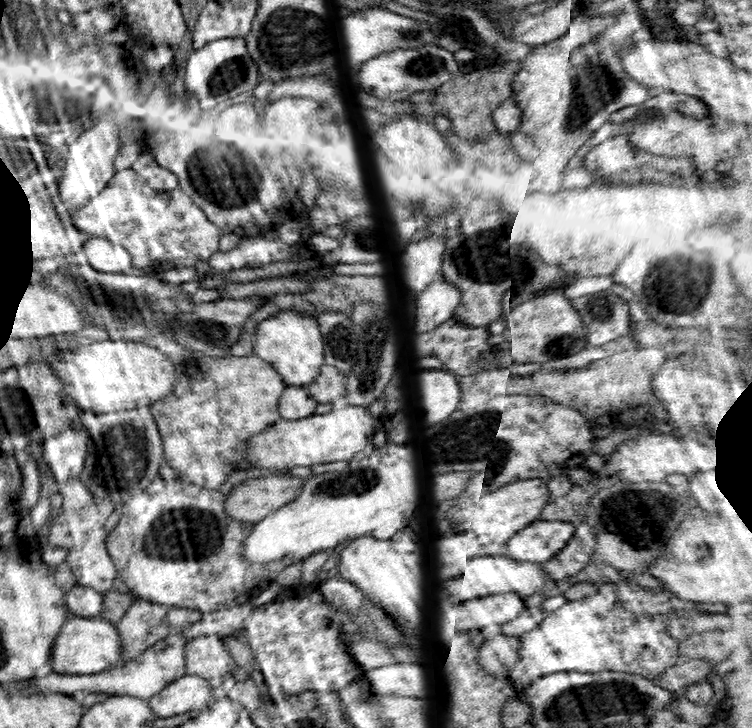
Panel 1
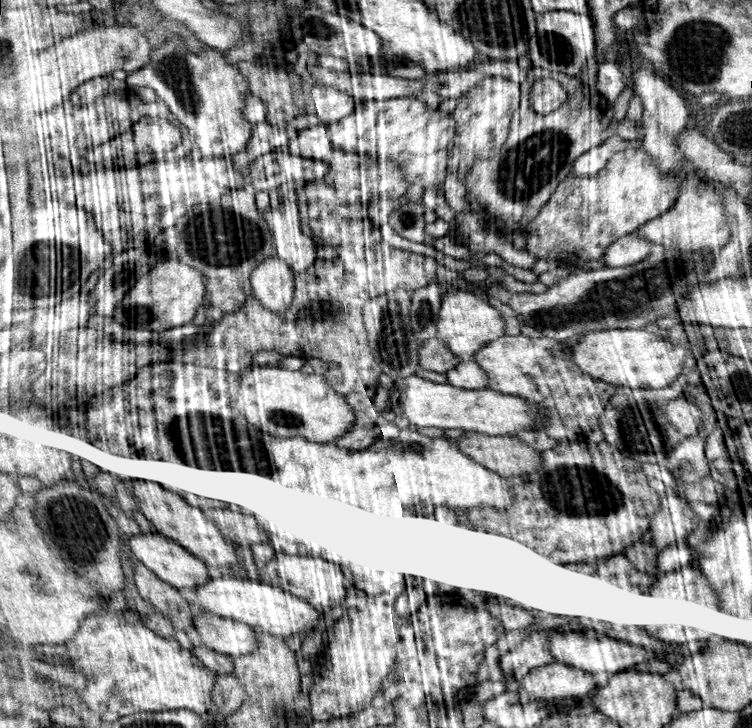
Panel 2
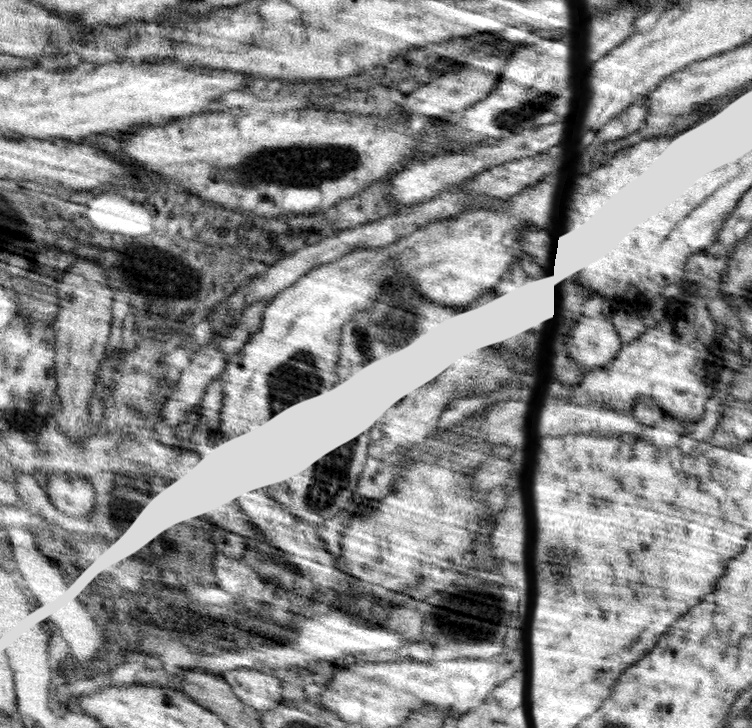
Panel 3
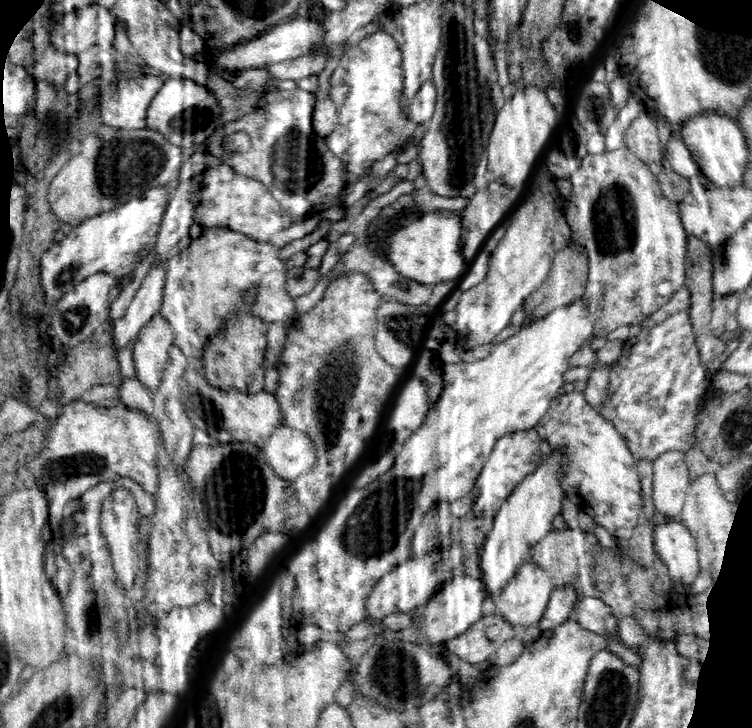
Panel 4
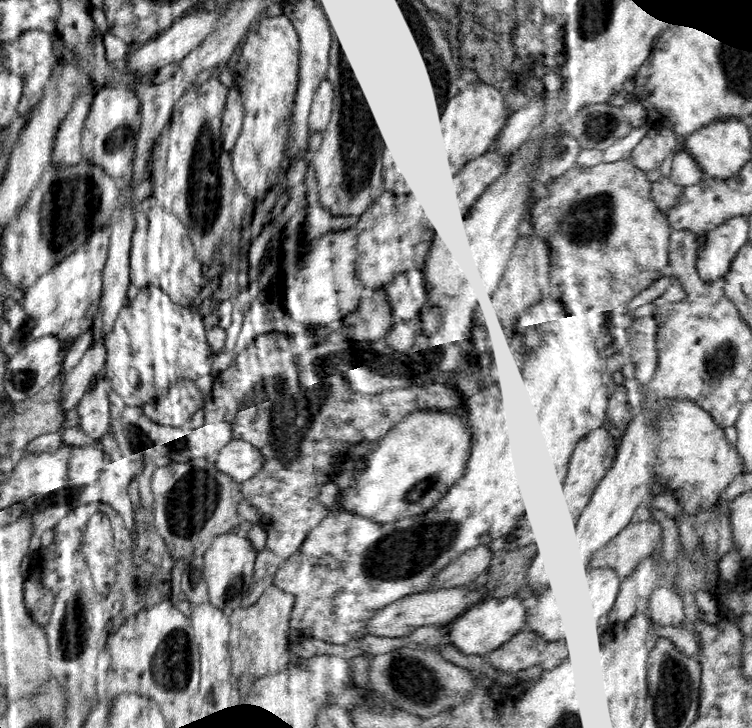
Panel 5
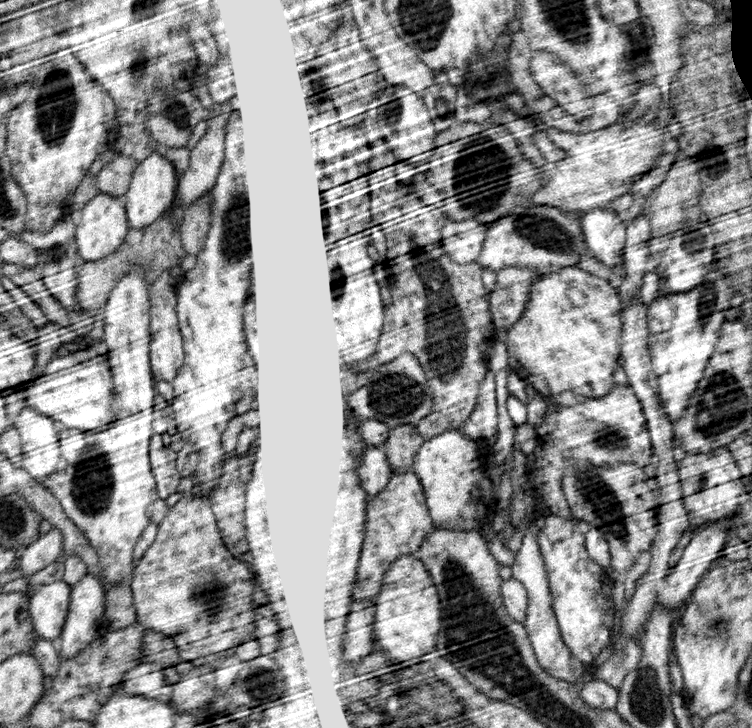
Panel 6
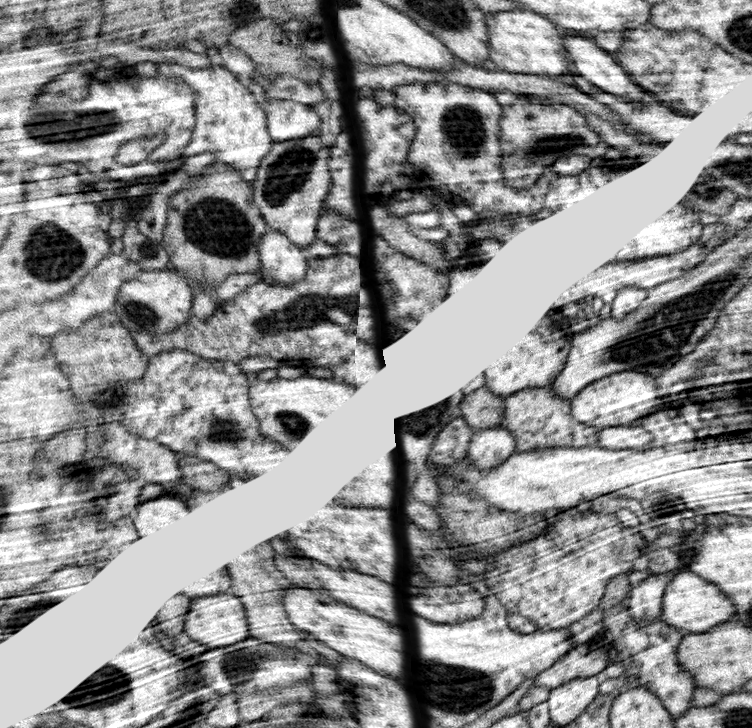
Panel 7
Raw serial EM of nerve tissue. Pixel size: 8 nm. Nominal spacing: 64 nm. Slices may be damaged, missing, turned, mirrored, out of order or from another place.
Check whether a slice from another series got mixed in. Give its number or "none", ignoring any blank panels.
3

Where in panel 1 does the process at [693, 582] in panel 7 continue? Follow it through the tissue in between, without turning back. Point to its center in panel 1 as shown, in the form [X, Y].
[85, 647]

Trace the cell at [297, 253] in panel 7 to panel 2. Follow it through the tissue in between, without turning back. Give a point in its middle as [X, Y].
[274, 282]

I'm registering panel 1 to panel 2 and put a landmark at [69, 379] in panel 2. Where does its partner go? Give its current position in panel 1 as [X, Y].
[624, 400]

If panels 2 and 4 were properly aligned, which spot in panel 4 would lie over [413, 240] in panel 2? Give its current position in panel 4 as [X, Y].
[320, 278]

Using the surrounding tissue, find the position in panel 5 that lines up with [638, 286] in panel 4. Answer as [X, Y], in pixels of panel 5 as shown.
[616, 273]

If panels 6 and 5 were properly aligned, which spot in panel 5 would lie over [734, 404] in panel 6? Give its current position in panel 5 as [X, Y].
[54, 206]

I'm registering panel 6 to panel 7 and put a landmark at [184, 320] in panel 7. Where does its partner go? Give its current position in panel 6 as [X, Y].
[395, 154]

